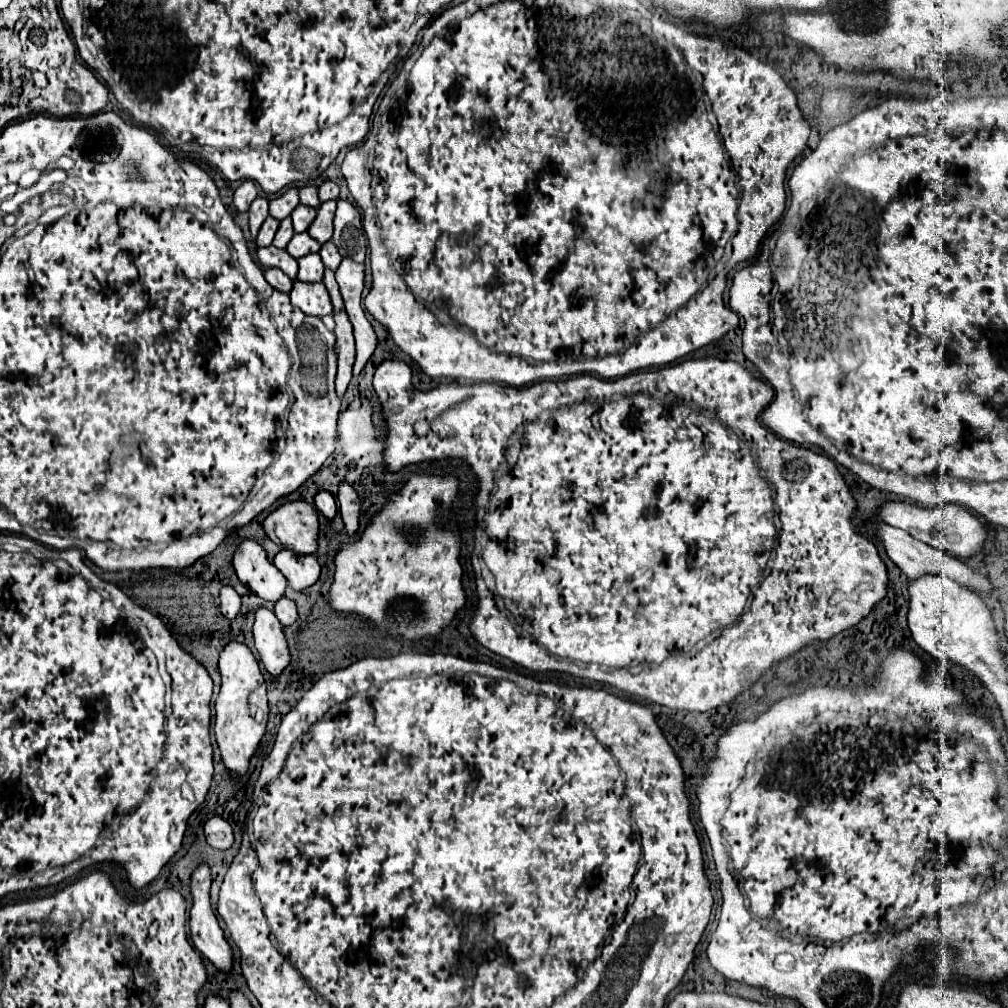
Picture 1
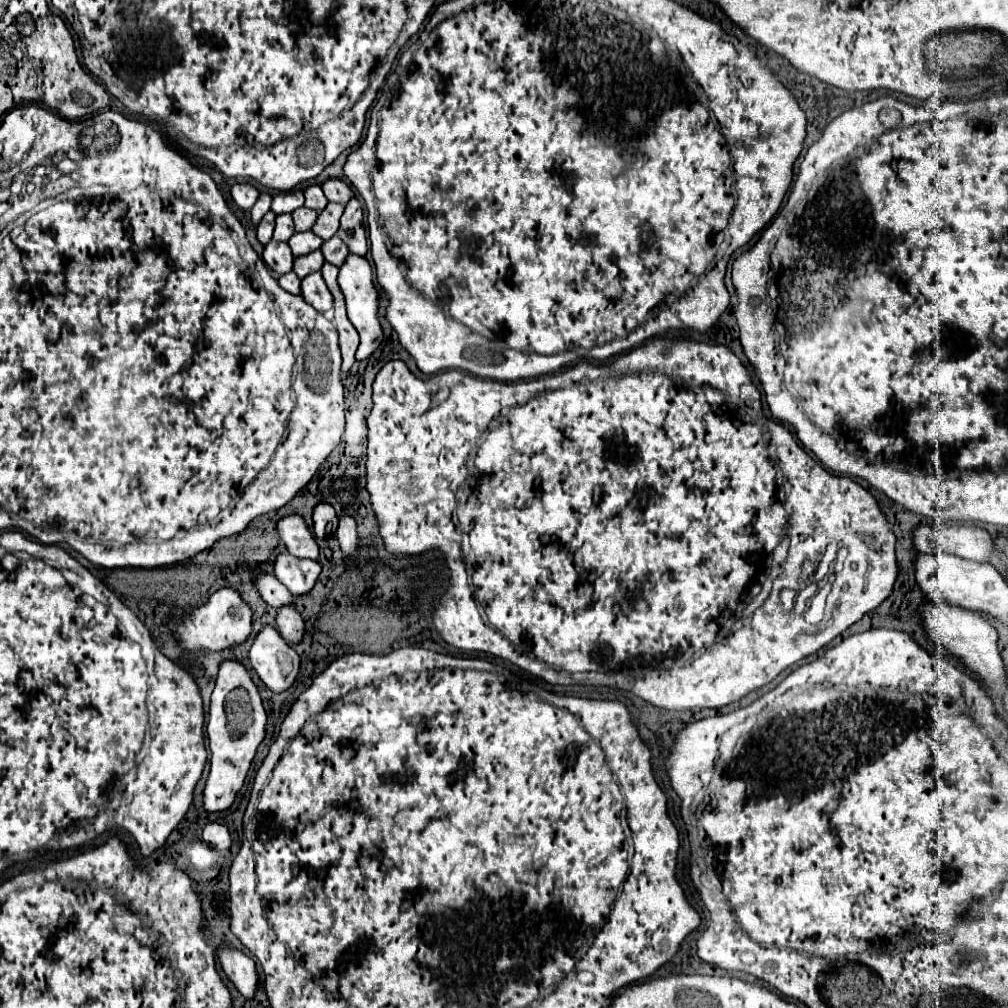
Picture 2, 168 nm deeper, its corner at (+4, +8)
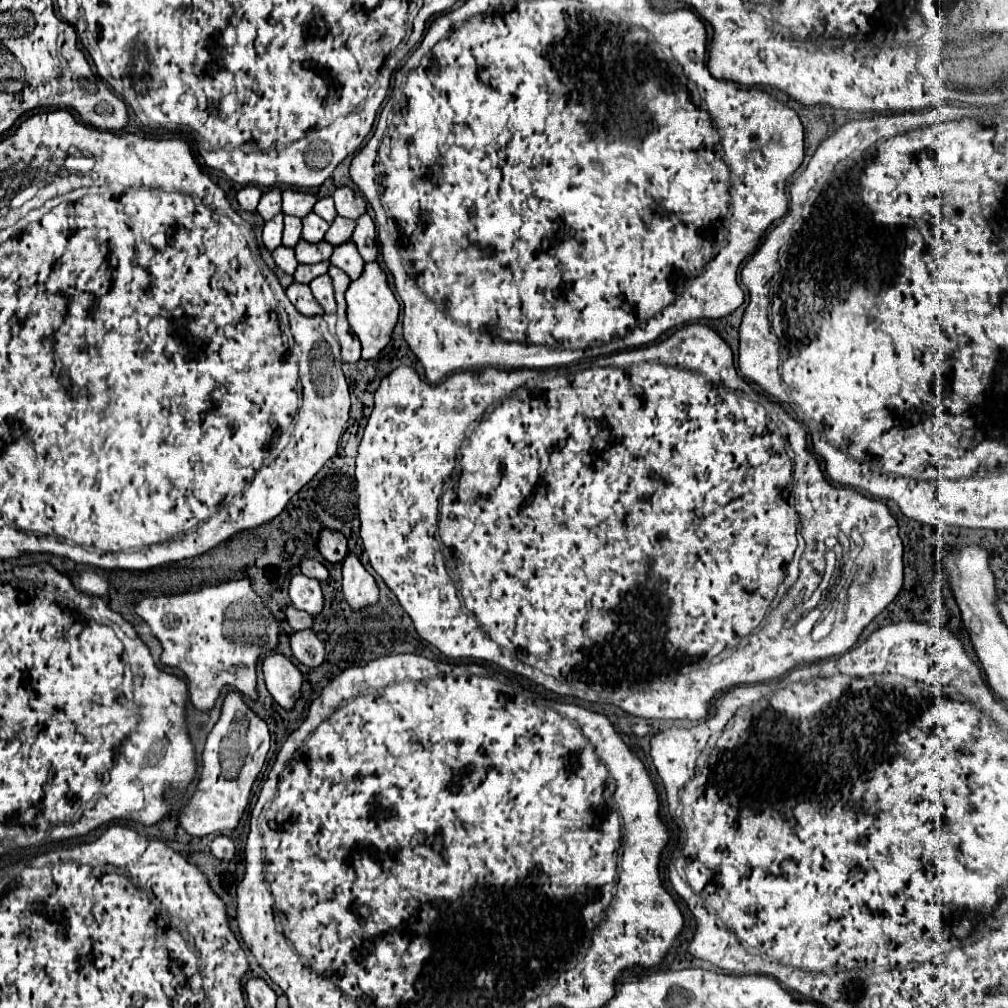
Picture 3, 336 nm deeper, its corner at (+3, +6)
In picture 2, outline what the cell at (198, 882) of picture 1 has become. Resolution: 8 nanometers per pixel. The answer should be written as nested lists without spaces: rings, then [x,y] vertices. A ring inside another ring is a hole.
[[[220,948],[218,960],[222,964],[224,974],[232,980],[232,984],[238,988],[238,992],[244,998],[252,1000],[256,996],[256,990],[260,988],[254,960],[234,948]]]

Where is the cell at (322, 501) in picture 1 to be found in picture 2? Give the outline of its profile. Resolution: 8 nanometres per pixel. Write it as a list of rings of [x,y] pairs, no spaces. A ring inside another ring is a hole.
[[[320,502],[314,508],[312,520],[314,520],[312,532],[314,532],[314,538],[318,538],[318,540],[322,540],[326,536],[332,536],[338,528],[338,516],[336,516],[334,508],[328,502]]]

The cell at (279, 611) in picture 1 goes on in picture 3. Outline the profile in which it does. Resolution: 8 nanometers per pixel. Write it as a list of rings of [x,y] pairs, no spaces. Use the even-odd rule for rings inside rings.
[[[297,630],[297,632],[291,632],[289,634],[289,642],[291,642],[291,650],[293,650],[293,656],[309,666],[309,668],[315,668],[323,662],[323,656],[325,656],[325,648],[323,648],[323,642],[313,634],[313,630]]]

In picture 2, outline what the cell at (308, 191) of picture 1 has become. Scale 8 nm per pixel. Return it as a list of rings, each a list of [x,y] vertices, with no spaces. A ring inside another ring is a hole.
[[[308,186],[304,190],[304,196],[306,196],[306,204],[304,206],[312,208],[312,210],[322,212],[326,208],[326,204],[328,204],[328,200],[326,200],[326,196],[324,196],[324,192],[322,192],[320,186]]]

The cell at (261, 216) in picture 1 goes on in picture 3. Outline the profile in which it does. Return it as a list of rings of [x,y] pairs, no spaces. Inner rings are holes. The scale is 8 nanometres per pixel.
[[[273,188],[273,190],[267,190],[263,196],[261,196],[261,202],[257,206],[257,212],[261,214],[261,218],[267,222],[271,220],[277,212],[281,212],[281,190],[279,188]]]

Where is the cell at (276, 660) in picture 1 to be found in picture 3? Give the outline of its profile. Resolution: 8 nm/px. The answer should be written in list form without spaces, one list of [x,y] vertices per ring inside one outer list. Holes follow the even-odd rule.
[[[277,650],[269,652],[263,658],[263,676],[265,676],[267,690],[275,698],[275,702],[283,708],[293,708],[301,692],[303,674],[291,662],[291,658],[283,656]]]

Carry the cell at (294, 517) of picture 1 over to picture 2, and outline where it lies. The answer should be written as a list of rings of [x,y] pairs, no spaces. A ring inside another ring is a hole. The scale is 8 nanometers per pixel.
[[[286,516],[278,522],[278,534],[286,544],[286,550],[296,558],[310,558],[318,560],[318,544],[316,538],[310,534],[304,518],[300,516]]]

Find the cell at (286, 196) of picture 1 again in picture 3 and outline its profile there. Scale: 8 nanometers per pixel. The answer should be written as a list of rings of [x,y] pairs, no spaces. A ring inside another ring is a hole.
[[[285,190],[283,192],[283,214],[293,214],[297,218],[303,218],[311,212],[313,204],[317,202],[317,196],[301,190]]]

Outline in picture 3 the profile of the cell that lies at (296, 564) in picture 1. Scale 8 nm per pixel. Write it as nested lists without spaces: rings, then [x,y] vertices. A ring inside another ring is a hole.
[[[301,572],[291,574],[289,598],[291,598],[293,606],[297,606],[309,614],[317,614],[323,608],[323,594],[321,594],[319,580],[309,578]]]

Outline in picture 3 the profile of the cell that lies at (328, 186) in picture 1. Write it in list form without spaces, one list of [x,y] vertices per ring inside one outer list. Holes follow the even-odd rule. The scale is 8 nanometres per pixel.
[[[341,186],[333,192],[333,200],[335,200],[335,208],[337,208],[337,214],[339,216],[345,216],[345,218],[353,218],[357,220],[357,216],[361,216],[365,212],[365,198],[351,190],[349,186]]]

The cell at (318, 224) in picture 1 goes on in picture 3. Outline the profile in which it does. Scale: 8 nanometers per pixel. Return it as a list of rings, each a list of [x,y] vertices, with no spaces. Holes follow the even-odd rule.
[[[335,216],[335,218],[337,220],[333,220],[329,230],[325,232],[325,240],[333,246],[347,242],[353,234],[353,224],[355,224],[355,220],[351,220],[351,218],[341,218],[341,216]]]

